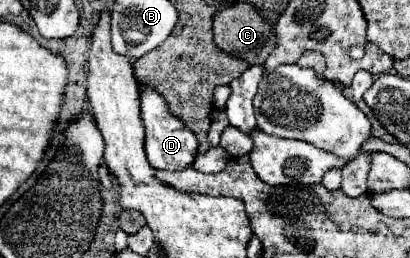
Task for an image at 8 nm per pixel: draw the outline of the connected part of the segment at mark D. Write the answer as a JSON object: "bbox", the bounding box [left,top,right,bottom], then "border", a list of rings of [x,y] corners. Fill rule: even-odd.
{"bbox":[138,84,198,172],"border":[[[140,84],[138,92],[140,92],[140,118],[146,128],[146,156],[150,166],[156,170],[170,170],[170,172],[188,168],[198,154],[196,136],[174,114],[170,114],[168,104],[164,104],[164,98],[156,90],[150,90],[148,86]]]}

